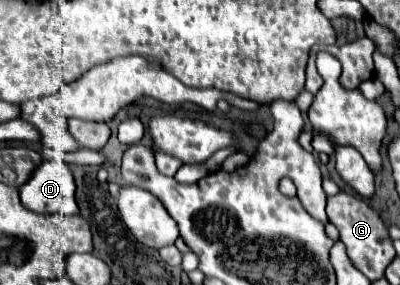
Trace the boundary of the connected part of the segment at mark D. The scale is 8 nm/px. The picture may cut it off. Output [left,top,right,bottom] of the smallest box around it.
[20,161,78,215]

